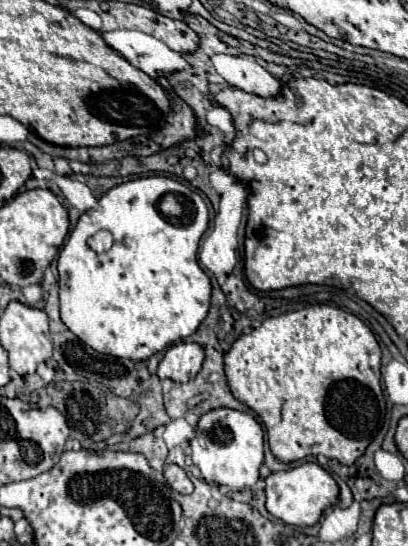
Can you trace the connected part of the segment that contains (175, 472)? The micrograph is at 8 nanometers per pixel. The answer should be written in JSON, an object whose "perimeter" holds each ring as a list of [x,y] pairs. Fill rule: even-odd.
{"perimeter":[[[166,465],[164,477],[166,477],[168,485],[170,485],[174,491],[182,493],[182,495],[190,495],[190,493],[194,491],[194,485],[192,485],[190,477],[188,477],[186,471],[184,471],[182,467],[178,467],[178,465]]]}

